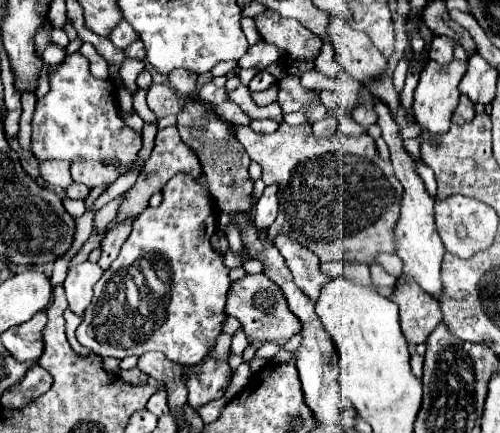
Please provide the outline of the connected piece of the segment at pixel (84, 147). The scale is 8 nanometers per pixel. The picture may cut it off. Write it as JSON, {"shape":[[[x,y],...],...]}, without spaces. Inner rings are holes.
{"shape":[[[72,53],[68,59],[50,73],[50,91],[36,101],[36,111],[32,119],[32,153],[40,161],[46,159],[64,159],[70,163],[72,179],[76,183],[84,183],[86,187],[94,189],[100,185],[112,185],[118,177],[114,175],[114,167],[120,171],[130,171],[138,161],[138,153],[142,149],[142,133],[130,129],[118,115],[116,107],[116,85],[112,79],[96,79],[90,73],[88,59],[82,53]],[[114,157],[116,165],[102,165],[102,159]]]}

